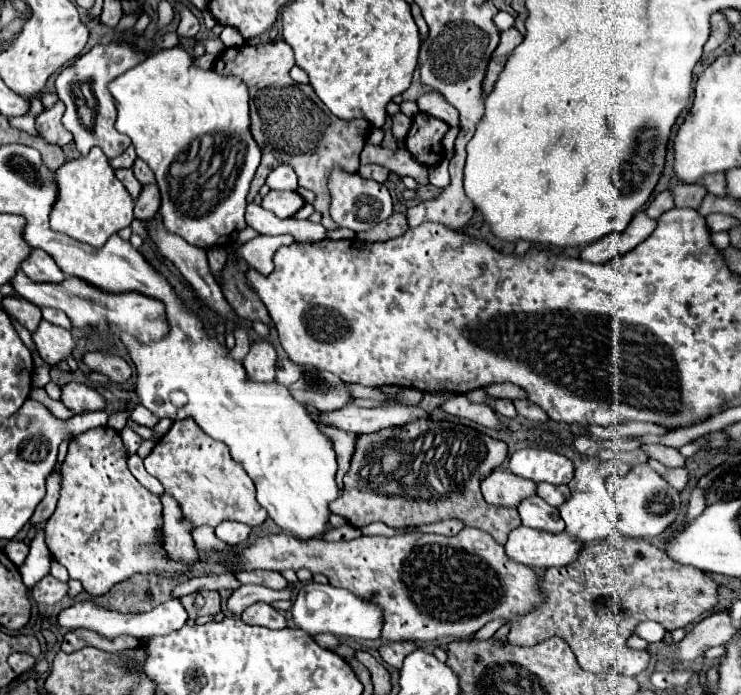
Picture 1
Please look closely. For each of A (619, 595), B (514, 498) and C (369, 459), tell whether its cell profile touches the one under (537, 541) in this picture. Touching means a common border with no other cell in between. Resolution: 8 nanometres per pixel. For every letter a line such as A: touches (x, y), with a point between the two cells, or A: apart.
A: touches (567, 565)
B: apart
C: touches (510, 532)

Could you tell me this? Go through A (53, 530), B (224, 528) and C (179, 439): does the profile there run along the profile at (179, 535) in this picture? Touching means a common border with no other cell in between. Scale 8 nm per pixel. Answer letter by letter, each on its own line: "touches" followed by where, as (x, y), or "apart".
A: touches (163, 537)
B: apart
C: touches (180, 508)

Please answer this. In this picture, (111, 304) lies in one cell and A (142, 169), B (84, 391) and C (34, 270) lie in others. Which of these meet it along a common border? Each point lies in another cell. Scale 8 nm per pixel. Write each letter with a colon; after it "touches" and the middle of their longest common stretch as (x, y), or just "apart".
A: apart
B: apart
C: touches (40, 281)

